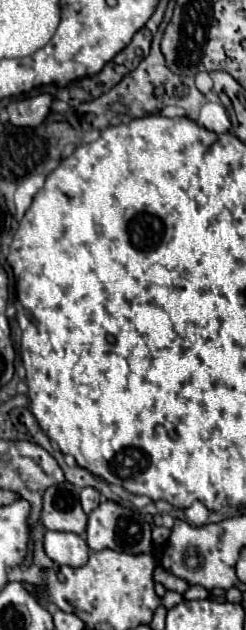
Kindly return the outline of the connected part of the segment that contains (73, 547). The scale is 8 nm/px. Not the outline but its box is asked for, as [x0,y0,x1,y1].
[44,531,90,567]

